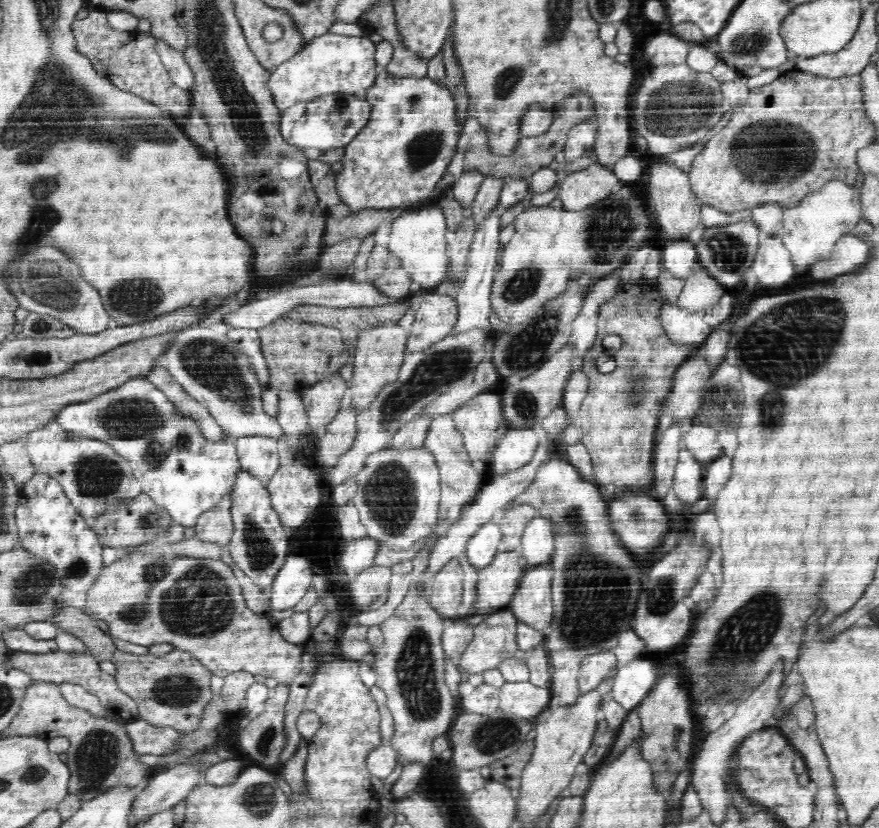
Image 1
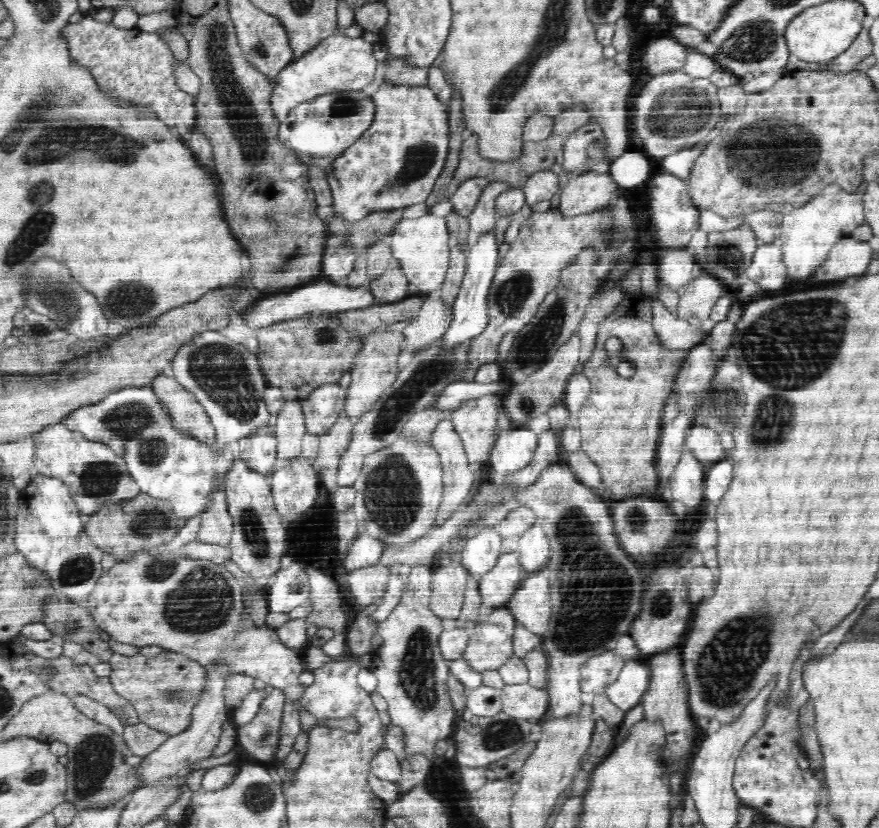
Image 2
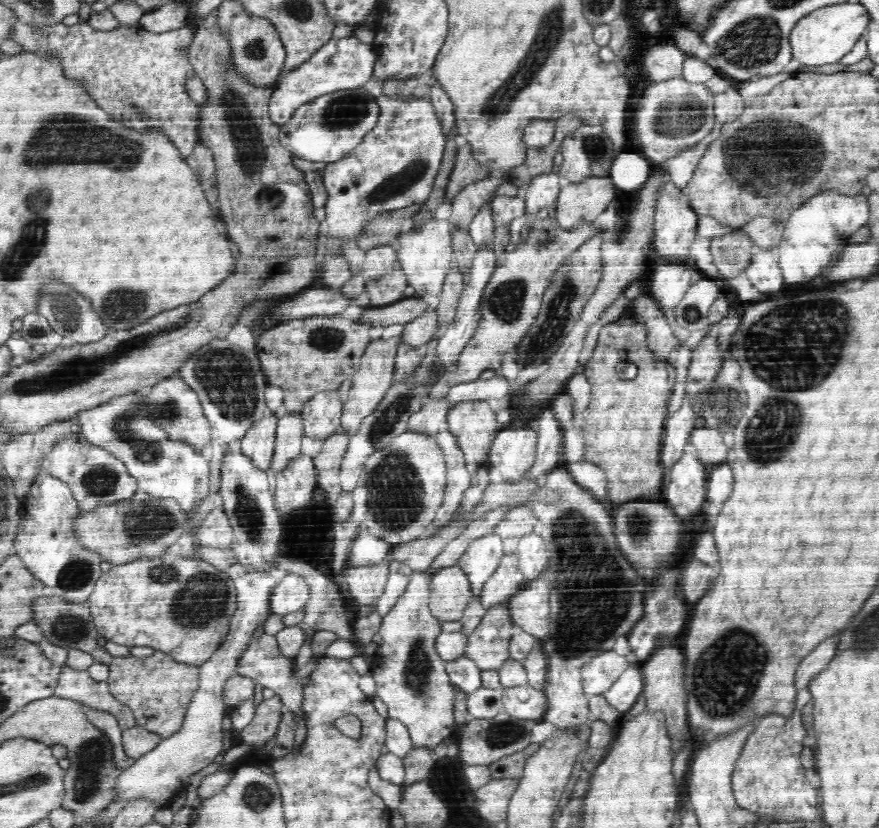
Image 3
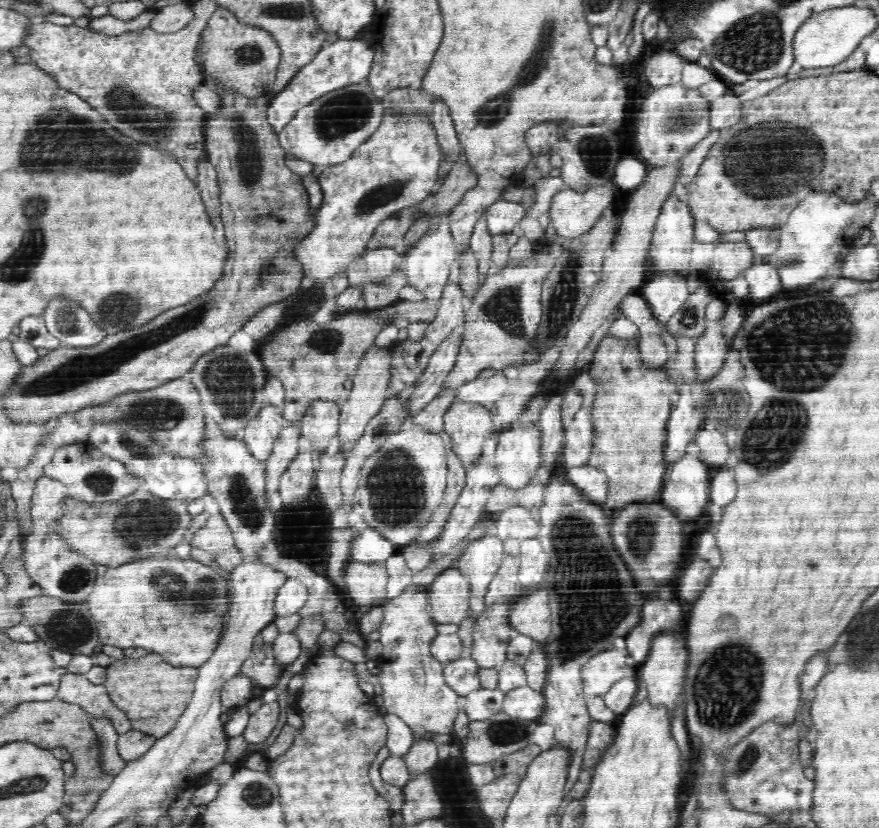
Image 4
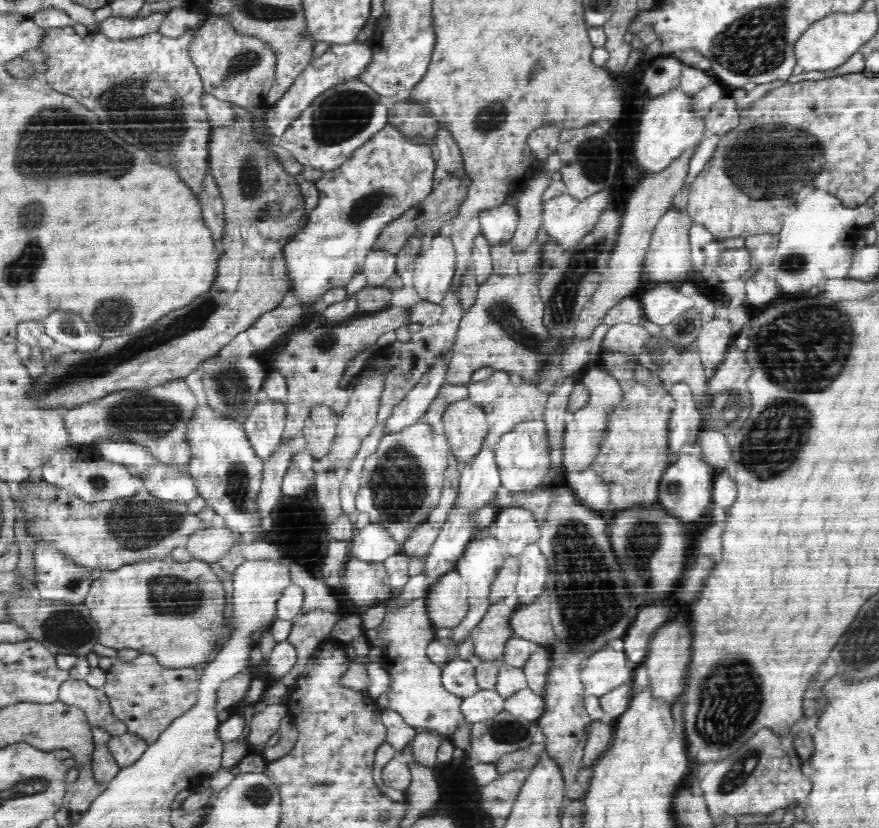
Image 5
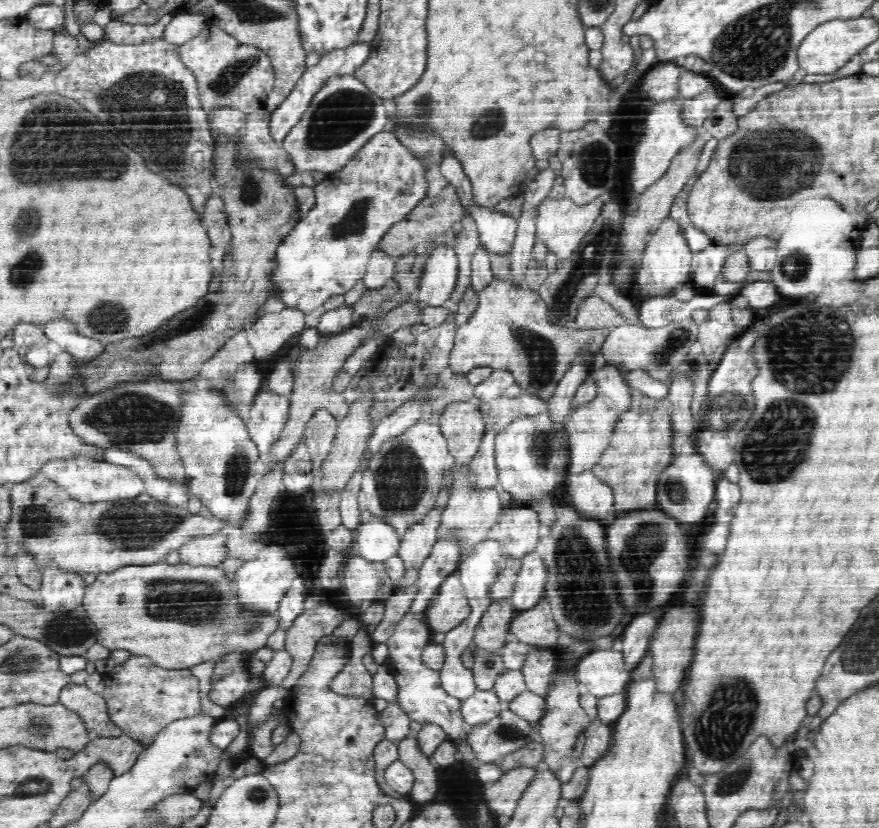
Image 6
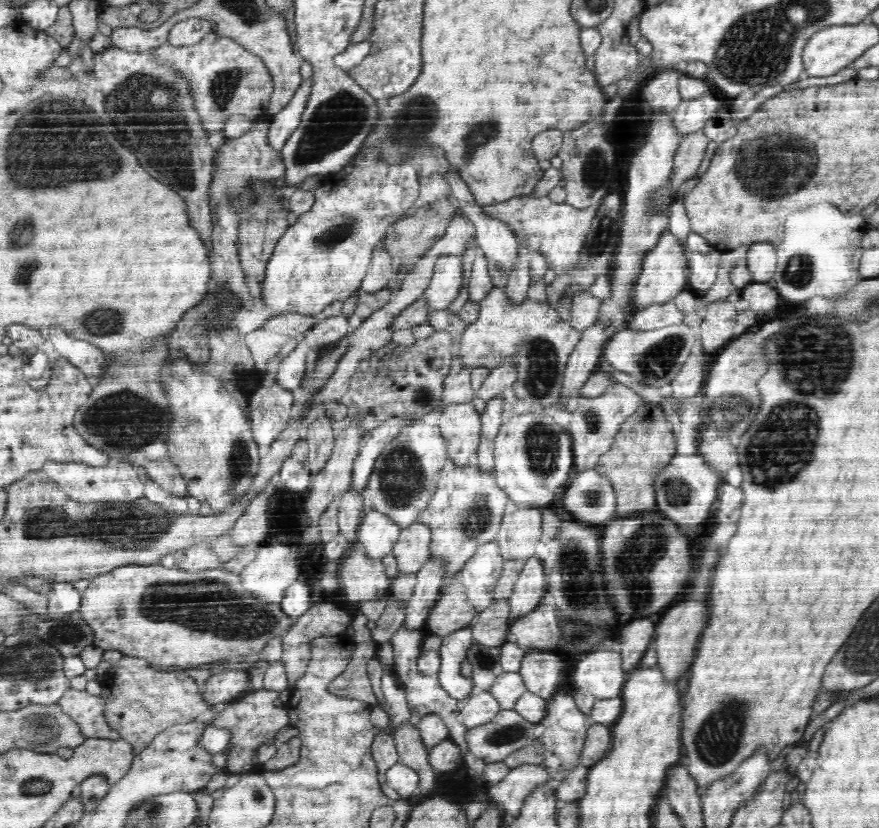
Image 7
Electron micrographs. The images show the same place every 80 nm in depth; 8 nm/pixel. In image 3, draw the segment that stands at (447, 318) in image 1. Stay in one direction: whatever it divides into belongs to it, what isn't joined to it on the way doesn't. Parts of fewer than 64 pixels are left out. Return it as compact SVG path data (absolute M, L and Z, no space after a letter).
M428 306L422 316L404 325L401 341L410 347L419 347L439 335L439 317L432 307Z

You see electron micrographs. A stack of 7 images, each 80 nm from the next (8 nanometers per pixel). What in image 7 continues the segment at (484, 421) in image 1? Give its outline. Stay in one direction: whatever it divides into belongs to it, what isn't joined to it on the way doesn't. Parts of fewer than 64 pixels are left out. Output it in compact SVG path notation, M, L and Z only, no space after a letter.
M474 404L446 405L434 421L447 441L448 456L454 464L466 466L474 462L470 456L476 454L481 439L481 416Z

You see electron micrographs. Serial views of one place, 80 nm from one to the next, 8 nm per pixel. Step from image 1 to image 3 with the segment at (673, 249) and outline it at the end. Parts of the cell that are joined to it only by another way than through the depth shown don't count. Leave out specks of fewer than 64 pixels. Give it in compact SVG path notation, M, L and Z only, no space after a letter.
M680 260L660 261L656 268L651 268L649 296L658 302L662 312L675 310L684 298L684 294L690 288L692 268L688 268L688 262Z

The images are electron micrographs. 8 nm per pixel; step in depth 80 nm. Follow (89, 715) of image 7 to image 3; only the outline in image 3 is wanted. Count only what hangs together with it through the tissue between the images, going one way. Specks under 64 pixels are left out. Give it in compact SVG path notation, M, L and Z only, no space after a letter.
M64 664L61 669L61 674L56 684L56 690L54 690L55 696L58 698L66 698L74 701L78 701L81 704L85 704L87 708L92 710L99 710L100 712L109 712L116 717L118 726L123 730L128 730L136 726L135 716L132 709L128 706L124 706L111 692L107 681L94 681L90 677L88 671L76 671L67 664Z

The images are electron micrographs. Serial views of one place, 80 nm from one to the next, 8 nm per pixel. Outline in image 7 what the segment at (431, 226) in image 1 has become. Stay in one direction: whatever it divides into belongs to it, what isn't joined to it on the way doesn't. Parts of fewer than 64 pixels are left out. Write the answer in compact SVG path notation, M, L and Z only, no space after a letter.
M446 253L437 258L428 288L422 296L431 310L445 310L462 290L463 260Z

